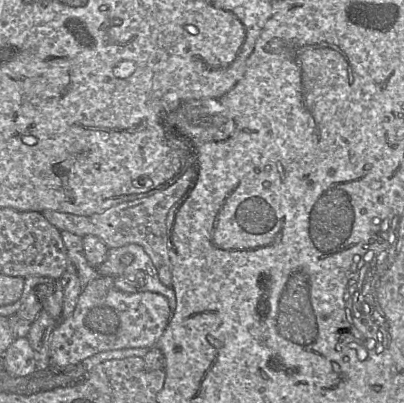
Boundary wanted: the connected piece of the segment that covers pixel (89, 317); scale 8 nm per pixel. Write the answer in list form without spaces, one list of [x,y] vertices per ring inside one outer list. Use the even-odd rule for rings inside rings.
[[[99,275],[78,297],[72,314],[54,328],[50,336],[51,366],[81,363],[99,352],[127,348],[153,348],[170,320],[168,300],[150,291],[124,292],[115,287],[114,278]]]

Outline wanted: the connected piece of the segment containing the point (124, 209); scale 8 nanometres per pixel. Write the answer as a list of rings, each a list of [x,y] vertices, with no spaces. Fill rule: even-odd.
[[[193,162],[191,167],[187,168],[183,175],[166,188],[144,198],[123,202],[114,205],[101,213],[92,215],[76,215],[72,213],[59,212],[55,210],[44,210],[41,213],[52,225],[59,231],[69,231],[80,237],[86,235],[95,235],[100,238],[107,247],[118,248],[127,244],[135,243],[140,245],[152,260],[160,281],[167,287],[172,287],[171,262],[167,246],[167,228],[166,217],[169,209],[186,193],[188,189],[193,189],[198,175],[198,164]]]

